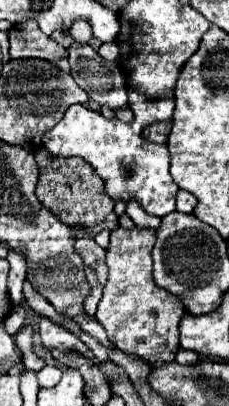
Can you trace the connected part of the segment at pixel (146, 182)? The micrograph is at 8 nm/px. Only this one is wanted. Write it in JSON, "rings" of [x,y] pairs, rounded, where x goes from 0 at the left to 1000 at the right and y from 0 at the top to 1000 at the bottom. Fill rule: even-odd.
{"rings":[[[559,222],[563,256],[585,256],[585,293],[572,303],[528,303],[520,293],[467,298],[441,278],[380,268],[371,259],[310,259],[275,293],[197,328],[188,362],[223,387],[362,387],[424,416],[424,431],[459,446],[459,470],[485,490],[590,485],[607,505],[686,534],[721,534],[764,515],[764,480],[782,461],[738,431],[738,372],[721,357],[642,352],[616,342],[616,323],[668,300],[751,293],[764,251],[760,234],[721,234],[703,244],[651,244],[581,222]],[[537,416],[572,426],[563,441],[537,441]]]}

